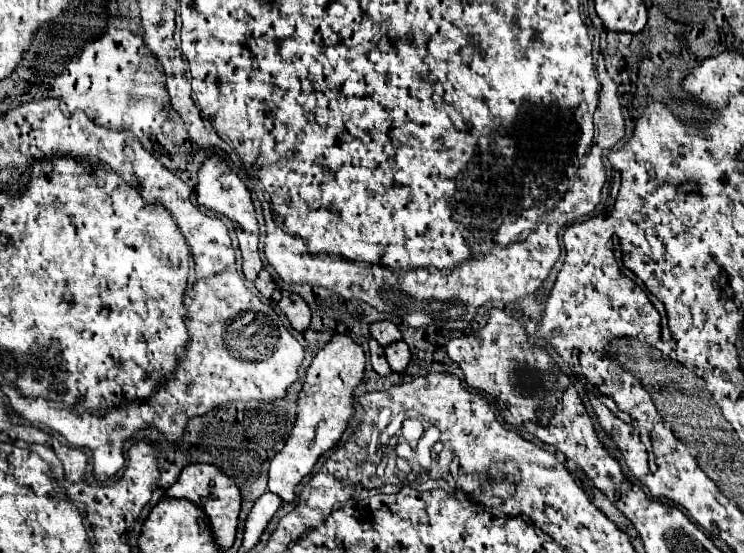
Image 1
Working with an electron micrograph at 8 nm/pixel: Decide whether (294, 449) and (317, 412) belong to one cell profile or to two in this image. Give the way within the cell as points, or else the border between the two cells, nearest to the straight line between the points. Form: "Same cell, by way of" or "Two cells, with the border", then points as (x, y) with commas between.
Same cell, by way of (294, 447)

